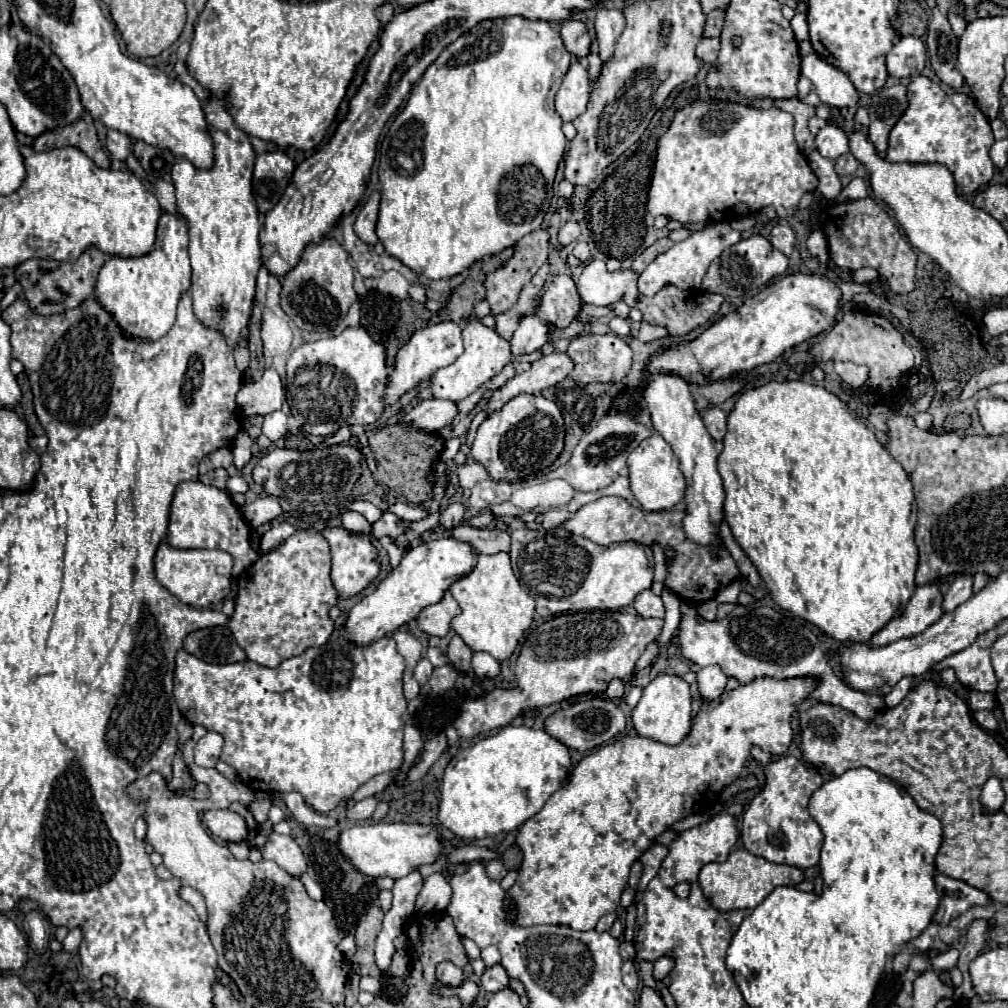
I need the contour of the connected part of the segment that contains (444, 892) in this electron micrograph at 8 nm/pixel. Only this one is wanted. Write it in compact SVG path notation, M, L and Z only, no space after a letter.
M432 873L424 879L424 887L416 897L414 911L422 915L434 915L446 909L452 897L452 887L448 883L448 877L444 873Z

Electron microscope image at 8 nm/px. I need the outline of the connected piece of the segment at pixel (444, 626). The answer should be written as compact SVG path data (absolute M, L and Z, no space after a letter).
M446 591L442 601L438 601L436 605L430 605L426 609L420 611L418 615L418 627L428 633L428 635L436 635L436 637L444 637L450 631L450 621L460 613L460 605L454 601L452 593Z

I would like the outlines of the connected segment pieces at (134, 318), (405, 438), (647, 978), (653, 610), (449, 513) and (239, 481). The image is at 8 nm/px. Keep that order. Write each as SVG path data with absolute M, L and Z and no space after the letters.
M164 213L160 217L158 233L156 233L156 249L144 257L110 257L104 267L100 269L98 283L96 283L96 301L106 309L116 325L122 329L126 339L148 339L156 341L164 337L176 319L176 305L184 291L190 289L190 261L188 261L188 225L176 213Z
M396 423L384 429L378 429L370 435L370 449L378 467L374 471L374 479L378 483L386 483L392 491L406 497L410 503L420 505L432 499L432 485L428 483L428 473L432 471L434 461L440 457L444 449L444 439L438 433L430 433L424 429L414 429L410 423Z
M640 961L638 975L640 975L640 979L642 979L642 985L650 985L652 989L656 989L656 981L654 981L654 977L652 977L652 965L650 965L650 961Z
M642 591L638 597L636 597L636 601L634 601L634 605L632 605L636 611L638 611L638 615L642 615L642 617L660 617L660 619L664 619L664 603L662 603L662 599L658 597L658 595L654 595L652 591Z
M450 503L448 507L446 507L446 511L442 511L440 513L440 527L442 529L446 529L446 531L450 531L450 529L454 529L456 525L460 525L460 521L464 519L464 505L462 503Z
M232 475L232 477L228 477L228 481L226 481L226 491L228 491L230 495L246 493L246 491L248 491L248 483L246 483L240 475Z

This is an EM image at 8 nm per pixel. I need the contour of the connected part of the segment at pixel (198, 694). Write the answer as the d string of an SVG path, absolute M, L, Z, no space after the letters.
M332 637L324 647L312 647L298 657L286 659L278 669L260 667L258 663L244 661L244 663L230 663L230 665L210 665L200 661L198 657L180 649L176 653L176 669L174 669L174 699L184 715L186 721L192 725L202 725L208 731L216 731L224 737L224 749L220 759L232 765L240 777L240 781L252 791L268 791L268 793L288 793L296 791L304 797L304 801L314 807L318 813L332 811L340 801L350 799L354 791L370 781L372 777L388 771L396 771L402 765L402 731L404 731L404 717L406 717L406 699L402 695L402 673L404 673L404 657L396 651L396 643L392 637L382 637L368 647L356 647L354 643Z

